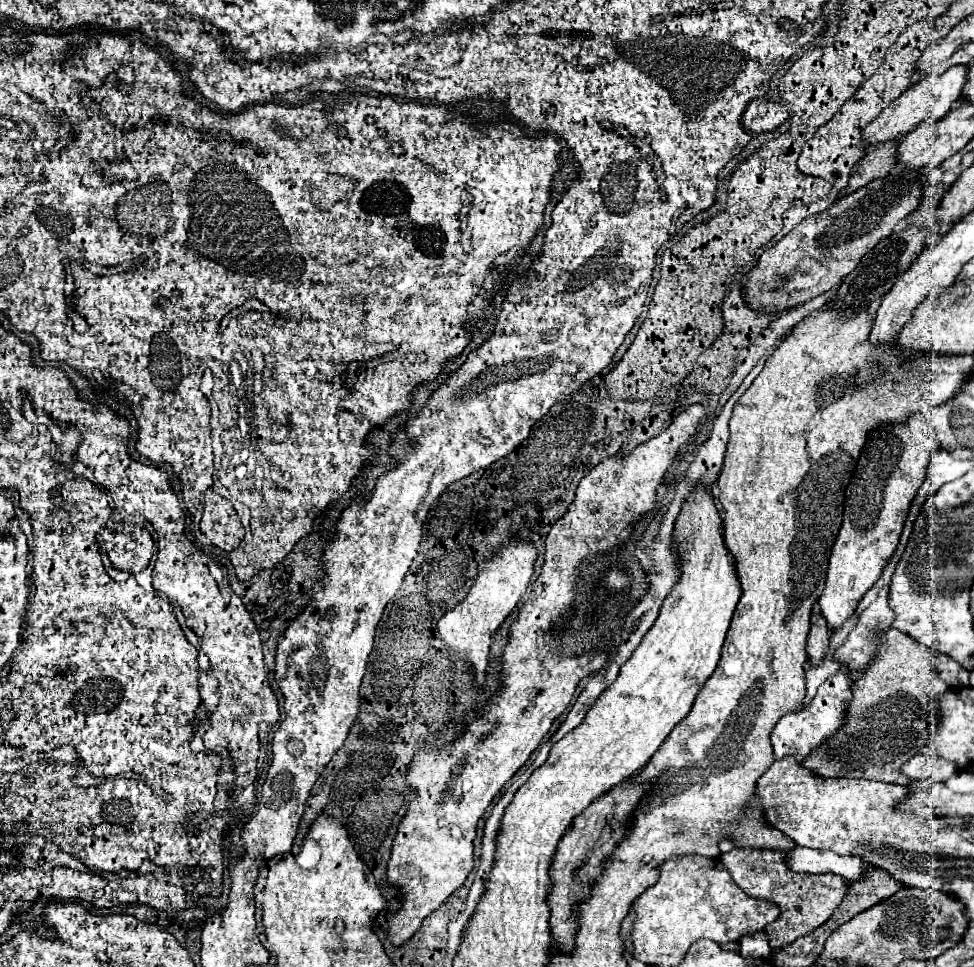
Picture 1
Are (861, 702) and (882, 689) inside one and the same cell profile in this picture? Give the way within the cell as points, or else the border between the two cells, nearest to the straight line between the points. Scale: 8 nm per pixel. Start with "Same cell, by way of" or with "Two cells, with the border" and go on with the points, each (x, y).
Same cell, by way of (875, 698)

